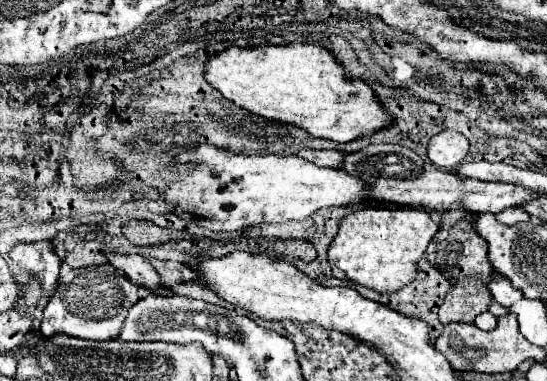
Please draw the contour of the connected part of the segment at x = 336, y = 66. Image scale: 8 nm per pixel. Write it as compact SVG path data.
M261 44L255 48L239 48L231 46L219 54L209 56L203 68L205 80L223 94L223 98L231 100L235 106L245 108L257 116L291 124L297 128L303 128L313 138L325 138L333 142L351 142L363 136L371 136L379 132L385 126L391 126L393 116L387 112L387 108L379 102L377 94L369 88L369 84L361 78L347 78L345 66L333 56L331 50L325 46L315 44Z

